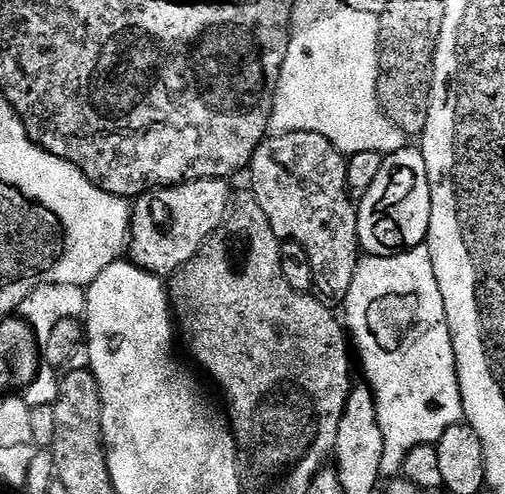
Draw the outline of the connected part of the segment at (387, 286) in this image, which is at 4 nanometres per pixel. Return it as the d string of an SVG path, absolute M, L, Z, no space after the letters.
M414 247L392 257L366 255L359 258L356 277L352 277L352 289L348 289L344 310L344 323L357 362L358 359L362 362L362 371L367 379L365 382L374 392L376 417L384 441L380 469L383 476L394 477L401 472L404 457L408 457L416 445L437 444L438 439L444 437L444 429L464 419L456 357L452 349L448 317L444 313L444 297L440 293L440 285L436 285L429 247Z

